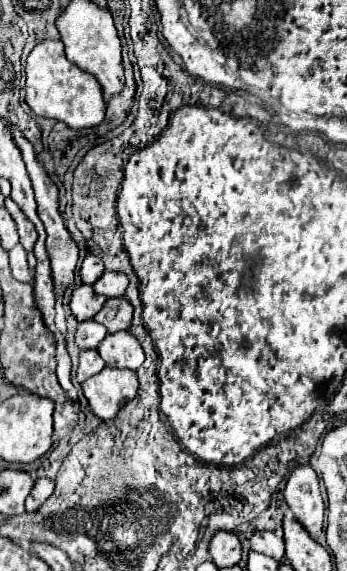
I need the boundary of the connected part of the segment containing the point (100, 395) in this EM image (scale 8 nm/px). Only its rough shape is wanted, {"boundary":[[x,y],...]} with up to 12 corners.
{"boundary":[[104,368],[82,382],[90,410],[112,420],[138,392],[132,370]]}

